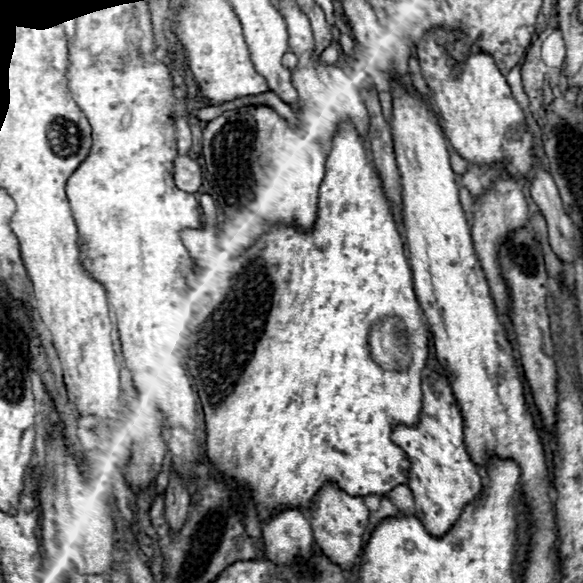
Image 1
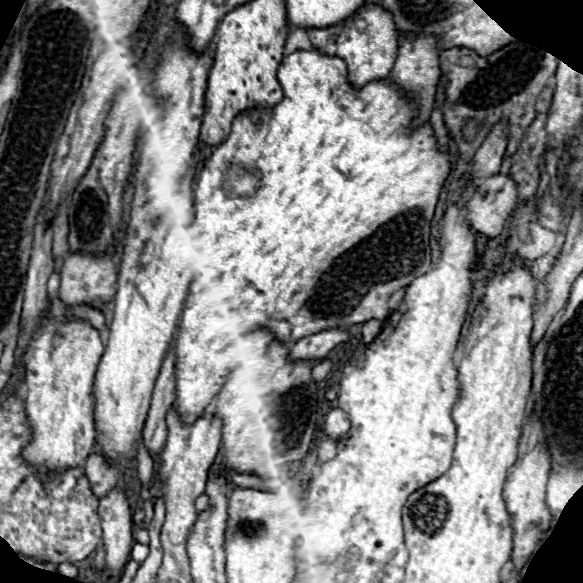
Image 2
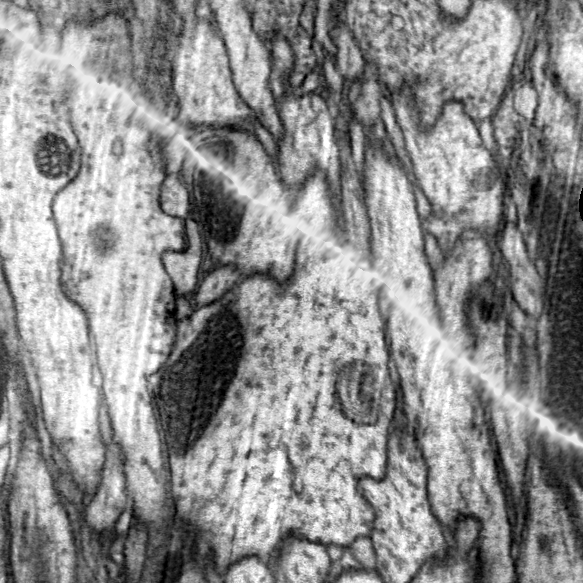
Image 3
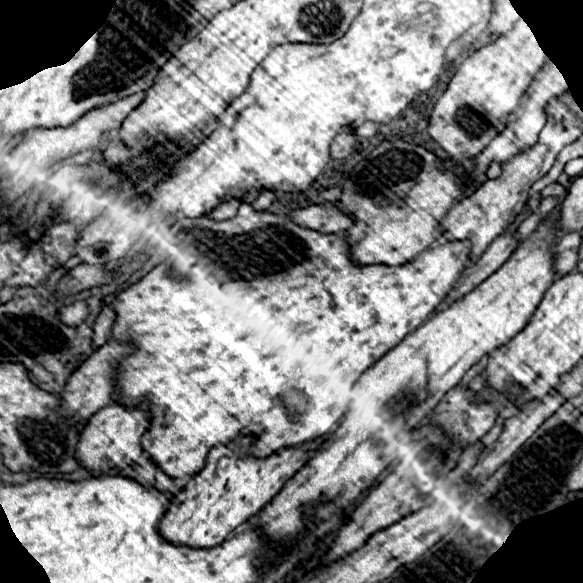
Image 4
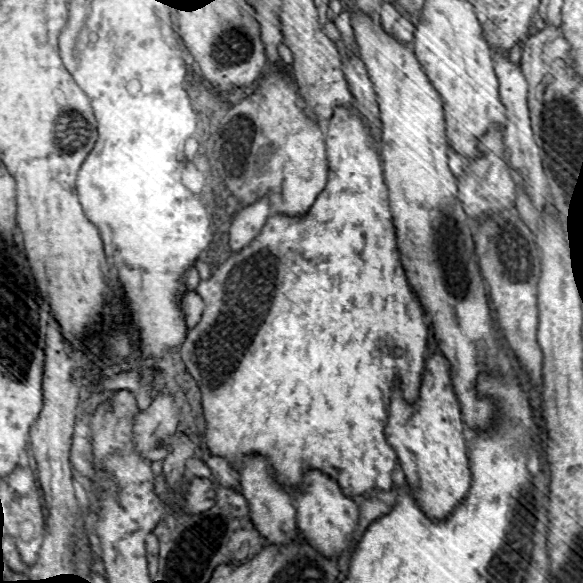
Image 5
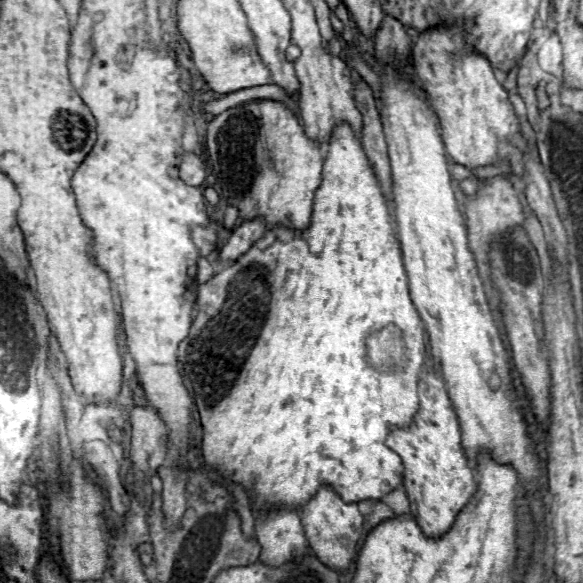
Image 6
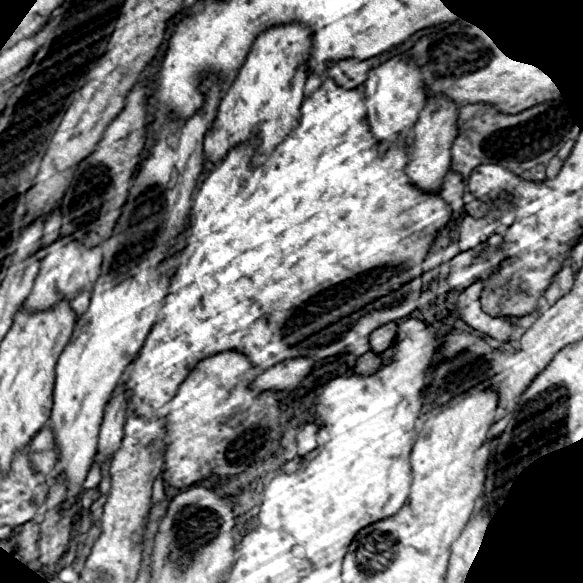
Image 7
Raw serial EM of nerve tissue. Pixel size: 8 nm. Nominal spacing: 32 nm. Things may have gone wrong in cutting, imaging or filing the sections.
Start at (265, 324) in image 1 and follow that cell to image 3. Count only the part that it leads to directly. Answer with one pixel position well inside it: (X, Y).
(258, 450)

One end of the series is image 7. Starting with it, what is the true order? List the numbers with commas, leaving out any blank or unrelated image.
7, 5, 4, 2, 6, 1, 3

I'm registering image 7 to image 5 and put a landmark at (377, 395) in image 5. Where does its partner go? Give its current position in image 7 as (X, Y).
(283, 158)

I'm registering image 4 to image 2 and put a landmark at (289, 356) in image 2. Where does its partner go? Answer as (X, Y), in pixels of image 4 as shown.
(345, 226)

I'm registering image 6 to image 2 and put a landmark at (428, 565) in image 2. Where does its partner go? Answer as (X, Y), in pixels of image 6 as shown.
(48, 84)

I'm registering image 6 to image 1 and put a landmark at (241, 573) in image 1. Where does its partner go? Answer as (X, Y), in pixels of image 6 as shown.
(237, 580)

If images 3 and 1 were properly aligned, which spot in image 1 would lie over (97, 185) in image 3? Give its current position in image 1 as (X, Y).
(109, 164)

